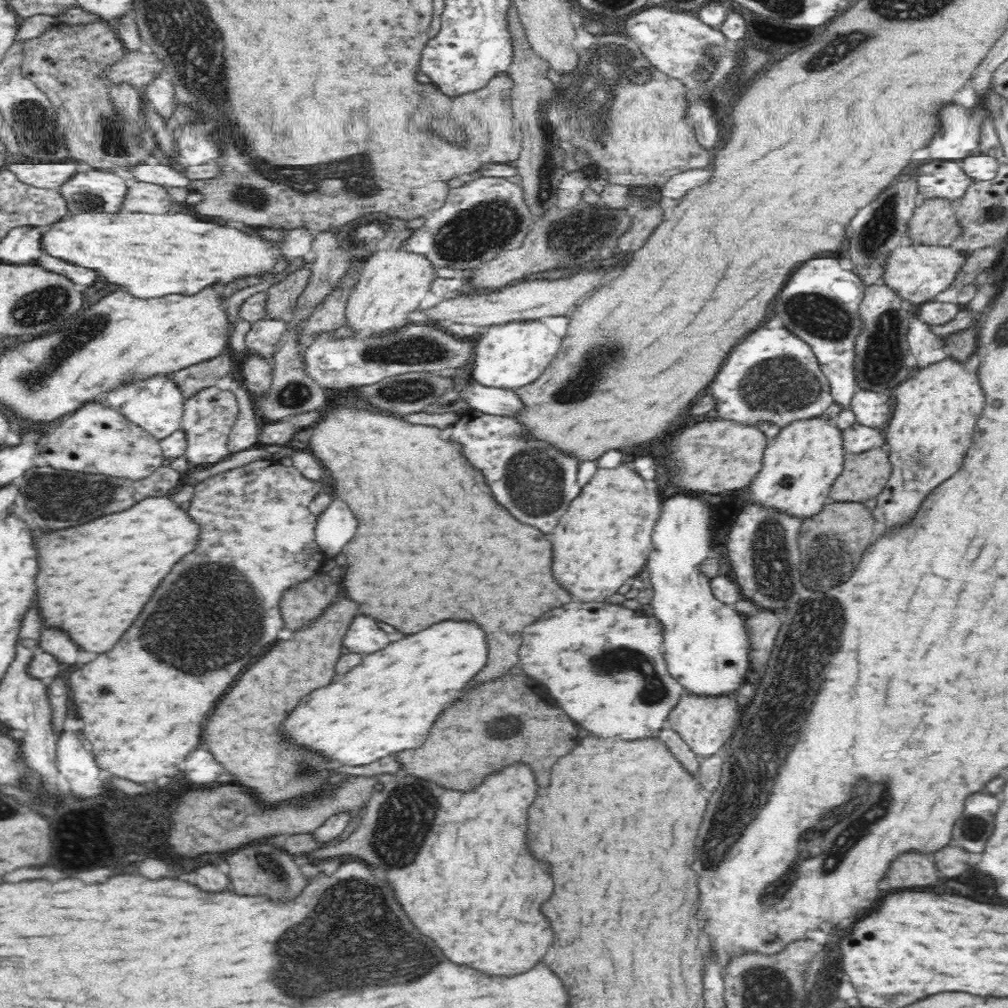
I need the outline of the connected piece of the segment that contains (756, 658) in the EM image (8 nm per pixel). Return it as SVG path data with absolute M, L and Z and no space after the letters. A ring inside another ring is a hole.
M761 608L756 614L744 614L744 624L749 640L749 658L751 668L754 664L764 664L768 660L768 652L772 650L772 640L776 636L776 628L780 628L780 620L774 612Z

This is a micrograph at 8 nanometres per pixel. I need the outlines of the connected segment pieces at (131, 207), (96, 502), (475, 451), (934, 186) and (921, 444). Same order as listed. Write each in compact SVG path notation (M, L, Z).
M137 180L132 187L128 188L122 210L164 214L172 210L170 208L172 200L165 186Z
M163 462L152 474L138 480L124 480L122 476L108 476L104 473L72 472L58 468L40 468L34 466L24 474L24 508L32 514L40 532L54 532L78 526L76 520L54 520L54 518L86 518L92 520L90 512L98 516L120 512L130 508L144 496L170 496L170 490L178 486L180 472L170 467L169 462Z
M471 410L462 416L458 422L450 428L452 440L462 444L462 449L466 452L466 458L476 464L486 476L486 482L492 488L494 498L520 522L530 524L540 528L542 532L550 532L566 512L568 503L579 493L581 489L578 485L578 458L564 454L556 446L552 446L546 440L538 440L528 434L526 426L516 417L496 416L480 411Z
M934 160L924 164L913 175L918 181L920 197L945 198L956 203L974 181L959 164L950 160Z
M951 356L919 367L916 376L912 374L899 382L890 394L895 406L884 433L890 446L892 474L876 496L877 505L871 509L875 520L885 527L895 527L896 520L902 524L902 518L920 504L924 492L930 492L960 468L976 420L986 404L978 374L966 370L964 362Z

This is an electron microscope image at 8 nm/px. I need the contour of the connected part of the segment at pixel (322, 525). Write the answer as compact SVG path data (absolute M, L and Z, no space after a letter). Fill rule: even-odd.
M332 500L330 508L316 516L316 542L327 555L338 554L352 538L352 528L356 528L356 520L352 520L348 506L342 500Z

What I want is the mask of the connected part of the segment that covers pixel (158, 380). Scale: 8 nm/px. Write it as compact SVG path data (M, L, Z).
M154 373L145 379L120 383L117 387L106 391L101 398L106 398L110 408L117 410L122 416L141 426L158 440L180 428L183 406L187 400L178 383L166 373Z

